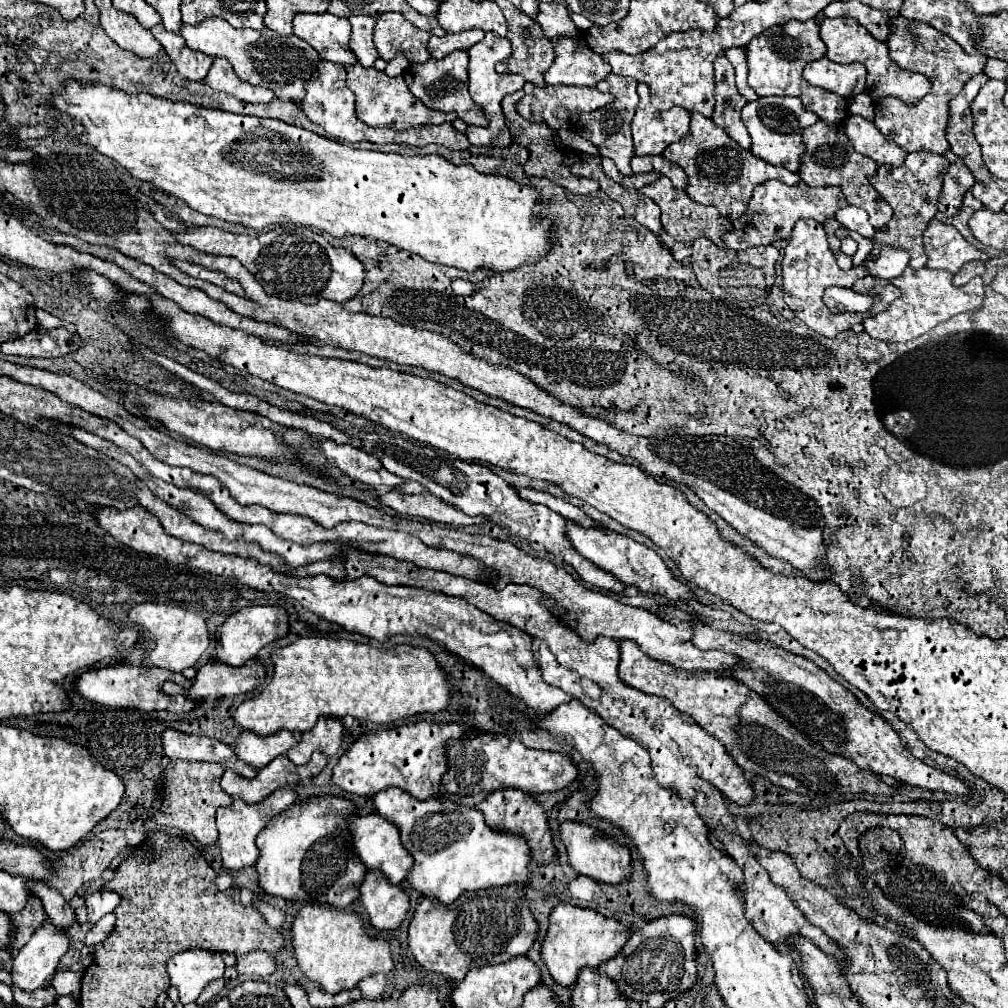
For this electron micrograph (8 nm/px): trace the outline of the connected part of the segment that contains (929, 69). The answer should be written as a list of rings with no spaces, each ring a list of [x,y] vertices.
[[[903,15],[891,17],[889,23],[889,37],[887,37],[889,57],[893,63],[897,63],[901,69],[911,69],[917,73],[927,75],[933,79],[931,91],[913,107],[907,107],[899,99],[884,97],[875,105],[875,119],[873,123],[877,129],[895,145],[905,149],[905,153],[929,149],[933,153],[945,153],[949,151],[947,141],[947,125],[949,125],[949,101],[963,89],[965,81],[973,77],[973,73],[981,73],[987,59],[983,55],[967,55],[961,45],[953,43],[953,39],[937,29],[933,29],[929,23],[907,19]]]

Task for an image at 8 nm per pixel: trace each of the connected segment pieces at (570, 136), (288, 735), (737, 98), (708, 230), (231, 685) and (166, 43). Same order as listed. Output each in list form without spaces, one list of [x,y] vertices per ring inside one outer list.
[[[559,129],[557,133],[559,133],[561,141],[563,141],[567,147],[571,147],[571,149],[575,149],[575,151],[581,151],[581,153],[589,153],[589,155],[601,157],[599,149],[593,147],[587,139],[583,139],[583,137],[581,137],[579,133],[575,133],[573,129]]]
[[[285,729],[277,731],[275,735],[267,735],[267,737],[259,737],[255,733],[243,731],[237,737],[233,751],[235,751],[237,759],[247,763],[249,767],[263,769],[275,757],[285,755],[295,743],[297,743],[297,735],[293,731],[285,731]]]
[[[725,55],[717,57],[715,61],[715,111],[711,119],[743,149],[751,147],[751,137],[741,121],[741,109],[749,103],[735,87],[735,73],[733,65]]]
[[[659,177],[655,183],[651,185],[645,185],[645,189],[641,189],[643,195],[651,197],[659,207],[661,207],[661,223],[663,223],[663,229],[675,237],[675,241],[681,241],[681,243],[693,243],[697,237],[707,237],[711,239],[717,247],[725,249],[725,243],[723,243],[723,235],[729,233],[733,229],[733,225],[721,217],[721,213],[713,207],[703,207],[695,201],[691,201],[687,197],[685,191],[679,191],[671,185],[671,181],[667,177]]]
[[[257,659],[247,661],[241,667],[229,667],[219,661],[211,661],[203,665],[193,685],[189,687],[191,699],[205,699],[205,697],[223,697],[223,695],[239,695],[253,691],[265,679],[265,669]]]
[[[163,23],[155,25],[151,29],[151,33],[163,45],[163,49],[167,51],[169,59],[175,63],[181,77],[185,77],[189,81],[205,79],[205,75],[207,75],[207,71],[209,71],[209,67],[213,63],[211,55],[189,49],[185,39],[181,35],[177,35],[177,33],[169,33]]]

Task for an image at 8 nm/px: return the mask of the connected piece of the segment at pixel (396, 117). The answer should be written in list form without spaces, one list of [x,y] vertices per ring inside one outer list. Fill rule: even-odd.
[[[359,63],[347,65],[345,71],[347,71],[347,87],[355,93],[357,117],[371,127],[387,125],[387,127],[395,127],[395,129],[407,129],[407,127],[417,127],[423,123],[425,125],[437,125],[443,121],[453,121],[457,117],[455,113],[431,109],[425,103],[421,103],[417,97],[413,97],[413,93],[405,85],[403,75],[389,77],[385,71],[377,71],[375,67],[361,69]]]

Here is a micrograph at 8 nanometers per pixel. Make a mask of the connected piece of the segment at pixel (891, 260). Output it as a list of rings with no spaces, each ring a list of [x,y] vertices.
[[[883,245],[881,253],[874,260],[874,277],[880,279],[895,279],[905,271],[909,255],[903,249],[893,249],[892,245]]]

